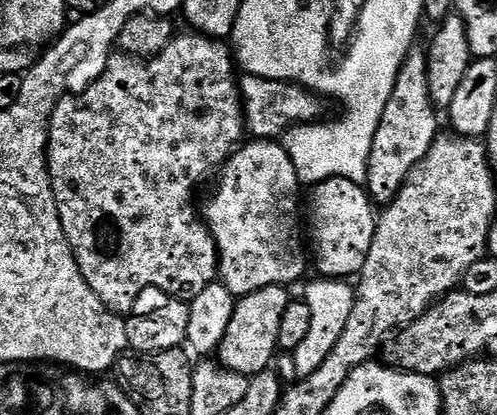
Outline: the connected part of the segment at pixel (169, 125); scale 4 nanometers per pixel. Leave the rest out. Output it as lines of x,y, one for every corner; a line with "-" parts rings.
197,33
189,34
175,34
158,55
149,57
123,53
110,55
104,63
106,72
75,103
60,102
50,121
50,137
46,140
46,163
50,167
50,180
66,240
70,243
72,253
80,265
84,281
88,281
96,297
104,301
107,309
123,317
129,316
137,308
134,306
138,303
138,295
144,294
149,287
163,291
166,294
163,296
166,297
192,301
200,293
204,293
204,289
208,289
210,283
219,278
218,246
212,232
200,218
199,212
194,212
190,198
194,195
194,186
210,171
210,155
214,155
216,162
225,164
243,142
242,131
244,135
247,125
242,114
242,92
238,89
239,76
234,75
236,59
231,48
221,39
212,39
208,35

